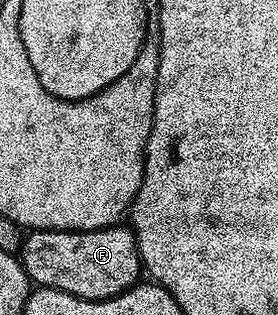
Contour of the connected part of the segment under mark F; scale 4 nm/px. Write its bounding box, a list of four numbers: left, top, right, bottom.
[21,225,143,299]

